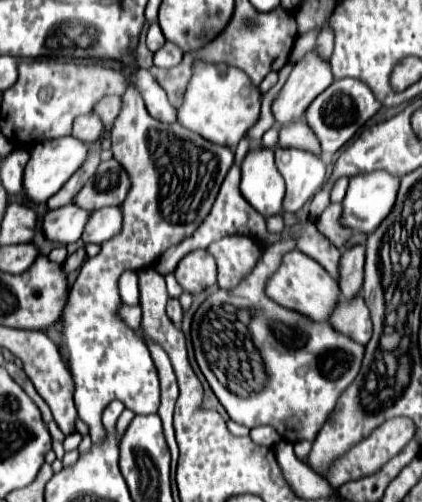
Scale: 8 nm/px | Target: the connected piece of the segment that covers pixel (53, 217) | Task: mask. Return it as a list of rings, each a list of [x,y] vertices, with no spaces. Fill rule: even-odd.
[[[75,204],[49,210],[43,218],[43,232],[49,240],[71,244],[77,242],[85,230],[85,222],[89,222],[89,212],[81,210]]]

